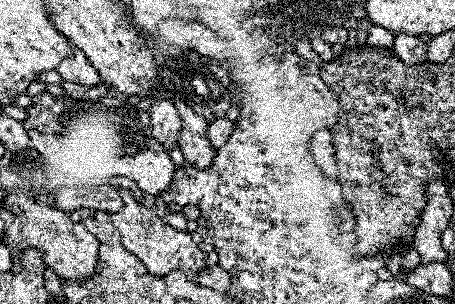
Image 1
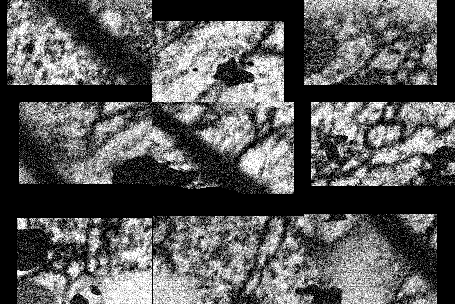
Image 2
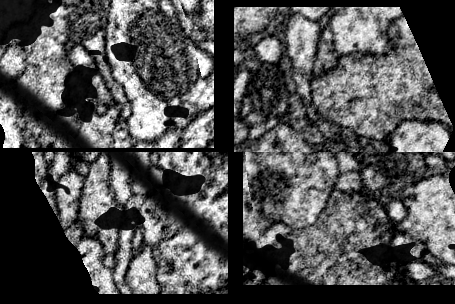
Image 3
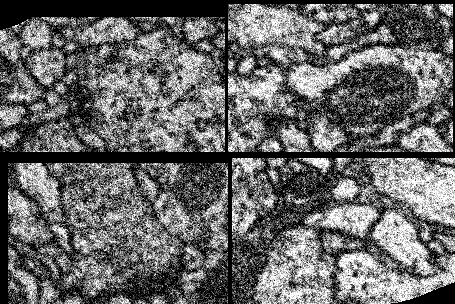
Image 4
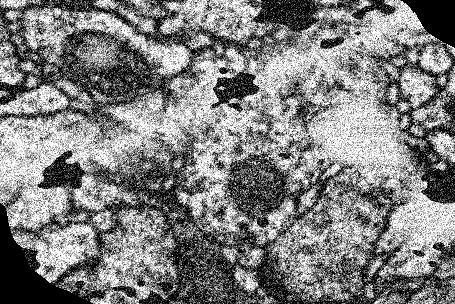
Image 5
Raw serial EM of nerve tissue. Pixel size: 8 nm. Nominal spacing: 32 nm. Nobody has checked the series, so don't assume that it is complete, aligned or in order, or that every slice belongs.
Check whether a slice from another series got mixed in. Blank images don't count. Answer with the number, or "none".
none

